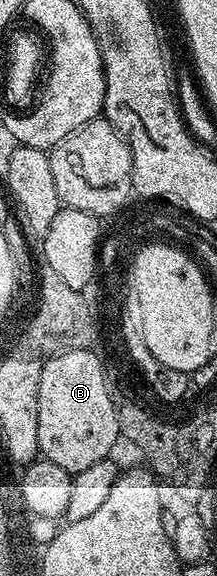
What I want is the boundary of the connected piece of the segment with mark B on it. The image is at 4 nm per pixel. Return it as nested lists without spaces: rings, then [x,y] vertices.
[[[93,349],[66,350],[42,362],[40,392],[38,393],[38,448],[41,457],[52,464],[60,464],[71,474],[84,472],[92,464],[105,462],[111,457],[110,449],[120,442],[113,412],[114,400],[110,395],[105,378],[106,367],[103,359],[94,355]]]

